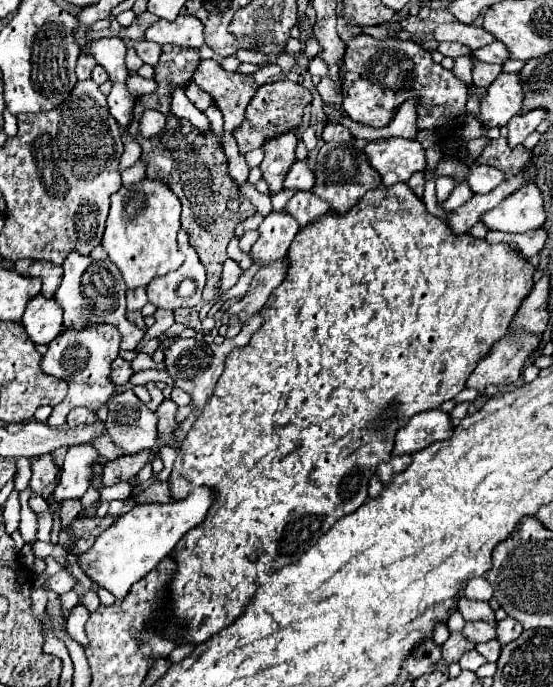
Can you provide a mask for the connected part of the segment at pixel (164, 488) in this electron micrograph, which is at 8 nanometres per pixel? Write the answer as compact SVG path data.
M156 482L134 498L136 503L168 503L170 485L168 482Z

